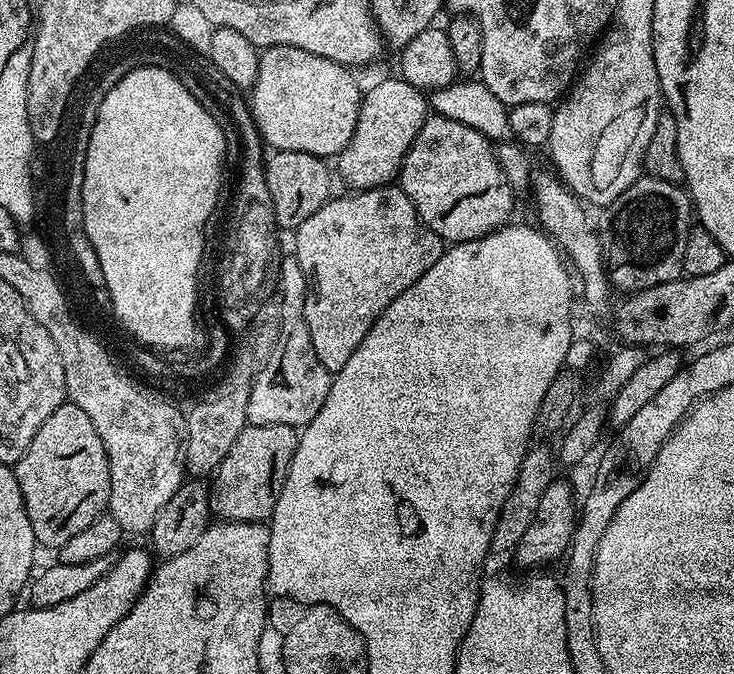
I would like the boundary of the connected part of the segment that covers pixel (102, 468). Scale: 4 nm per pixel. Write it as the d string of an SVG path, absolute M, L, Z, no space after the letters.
M74 403L58 406L38 426L38 434L26 446L26 454L14 465L14 471L37 545L59 550L74 534L105 515L110 498L108 455L90 414L78 410Z

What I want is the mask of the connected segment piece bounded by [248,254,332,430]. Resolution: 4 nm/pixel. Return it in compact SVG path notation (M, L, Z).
M295 255L281 259L278 264L278 303L280 306L280 329L278 342L254 386L250 390L248 424L270 426L285 424L287 428L303 429L322 410L326 394L332 385L332 376L318 362L314 354L314 342L310 342L310 330L306 326L304 307L308 297L308 279L302 274L302 266Z

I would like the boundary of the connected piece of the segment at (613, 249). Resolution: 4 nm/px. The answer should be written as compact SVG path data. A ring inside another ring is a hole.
M647 174L635 180L614 202L603 209L604 217L598 220L600 259L604 261L608 281L613 289L624 294L641 292L662 282L681 279L686 258L686 242L694 227L692 197L681 185L671 184L662 178Z

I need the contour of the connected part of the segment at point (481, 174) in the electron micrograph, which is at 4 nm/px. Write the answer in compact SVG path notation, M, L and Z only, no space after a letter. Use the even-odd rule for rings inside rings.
M429 115L404 156L398 187L414 202L414 210L418 210L418 218L422 218L424 225L449 245L482 238L496 228L503 228L511 217L508 215L512 212L514 190L508 185L506 174L502 174L493 141L478 134L478 130L470 130L470 126L462 126L462 122L454 122L454 118Z

